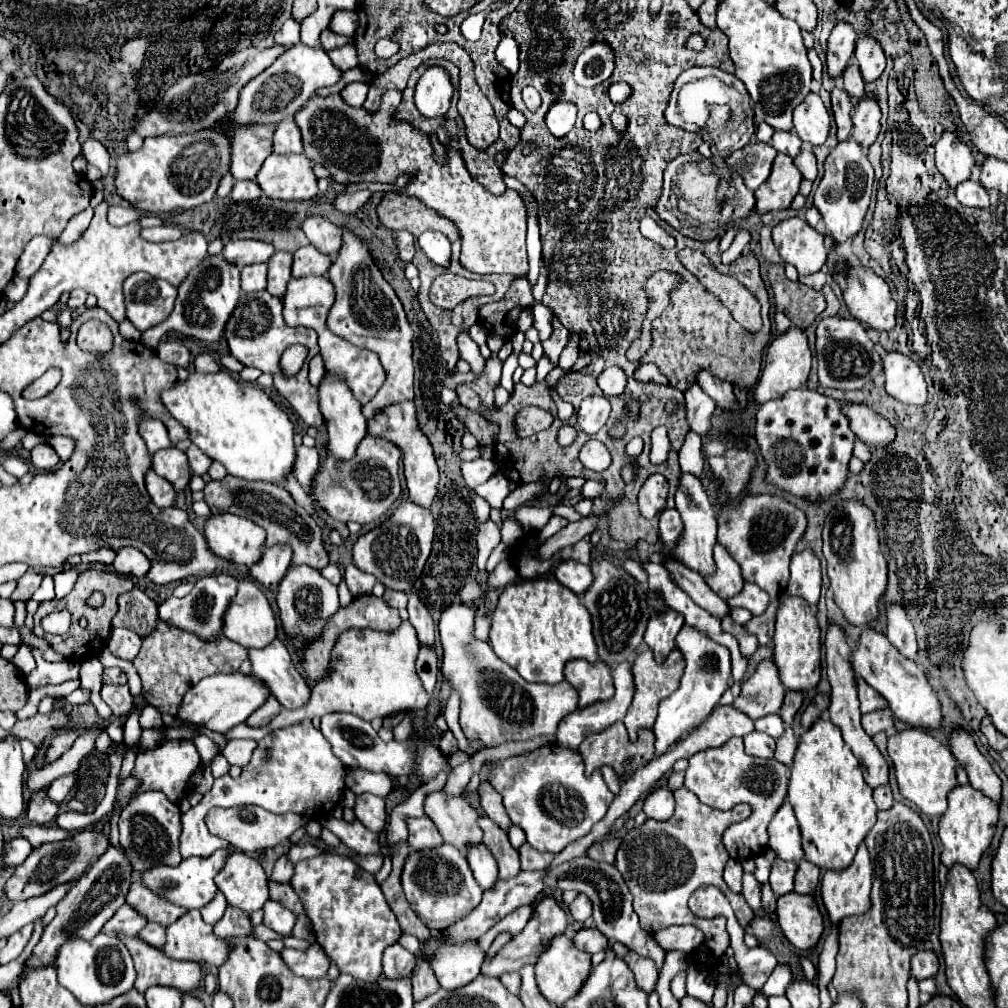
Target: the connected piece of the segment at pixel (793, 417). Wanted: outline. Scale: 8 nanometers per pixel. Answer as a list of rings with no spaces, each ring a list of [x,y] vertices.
[[[806,386],[790,390],[784,394],[784,398],[764,402],[756,414],[756,440],[764,460],[768,462],[768,482],[792,492],[794,496],[808,498],[810,502],[830,498],[844,484],[848,476],[848,460],[852,458],[854,438],[856,436],[850,430],[848,418],[840,412],[840,402],[820,392],[808,390]]]

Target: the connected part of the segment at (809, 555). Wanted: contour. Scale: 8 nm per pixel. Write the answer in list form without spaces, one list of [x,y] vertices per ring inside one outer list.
[[[806,548],[792,556],[790,564],[790,582],[786,592],[790,596],[804,598],[810,606],[818,604],[820,598],[820,586],[822,586],[822,570],[820,560],[814,554],[814,550]]]

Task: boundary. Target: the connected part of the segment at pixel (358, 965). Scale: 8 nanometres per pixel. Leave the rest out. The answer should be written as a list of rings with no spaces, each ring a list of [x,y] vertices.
[[[324,852],[316,858],[300,860],[296,864],[296,870],[294,870],[290,884],[294,886],[296,894],[302,900],[304,910],[308,912],[308,916],[312,920],[318,944],[326,950],[326,954],[330,958],[336,960],[340,972],[350,974],[350,976],[364,980],[364,982],[376,982],[382,974],[382,952],[388,946],[392,946],[394,942],[398,942],[402,932],[400,932],[400,926],[398,926],[394,912],[390,910],[390,906],[384,900],[384,894],[382,894],[378,882],[374,880],[374,876],[370,872],[362,870],[360,866],[356,866],[346,856]]]

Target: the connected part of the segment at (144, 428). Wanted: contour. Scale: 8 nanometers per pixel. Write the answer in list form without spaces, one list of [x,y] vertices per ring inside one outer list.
[[[144,418],[140,424],[140,434],[142,434],[150,454],[156,454],[158,450],[172,446],[168,432],[166,432],[166,426],[156,418]]]

